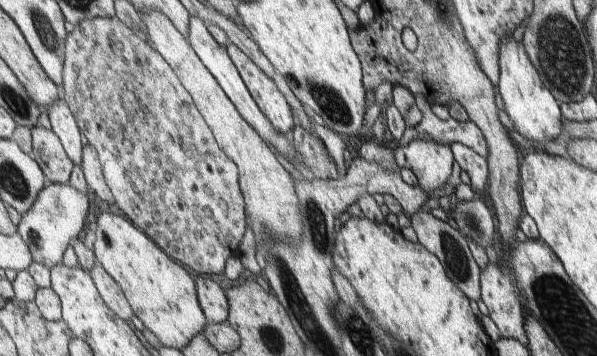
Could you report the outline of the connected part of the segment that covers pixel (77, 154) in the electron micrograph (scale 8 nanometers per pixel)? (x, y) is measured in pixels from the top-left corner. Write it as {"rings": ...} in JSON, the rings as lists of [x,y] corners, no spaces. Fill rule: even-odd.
{"rings":[[[64,96],[52,108],[48,108],[48,117],[51,127],[63,143],[68,157],[72,158],[75,164],[82,167],[85,146],[82,142],[82,136],[80,136],[79,122],[76,122],[75,115]]]}

